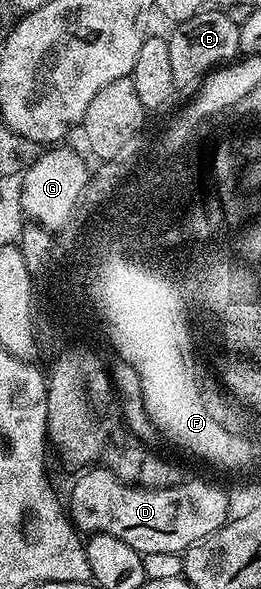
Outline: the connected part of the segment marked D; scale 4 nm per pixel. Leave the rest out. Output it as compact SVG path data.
M91 466L86 470L80 471L79 476L75 480L75 485L71 488L71 508L69 504L69 519L76 529L83 534L109 534L113 538L121 538L121 542L125 542L125 546L133 546L133 550L137 550L141 554L148 552L174 552L184 553L187 549L192 548L194 544L199 543L200 540L205 539L207 536L212 536L215 531L229 519L227 513L227 496L215 484L210 484L207 480L191 480L191 478L184 479L181 484L174 484L168 488L136 488L134 484L126 484L117 479L114 474L107 468L102 466Z

